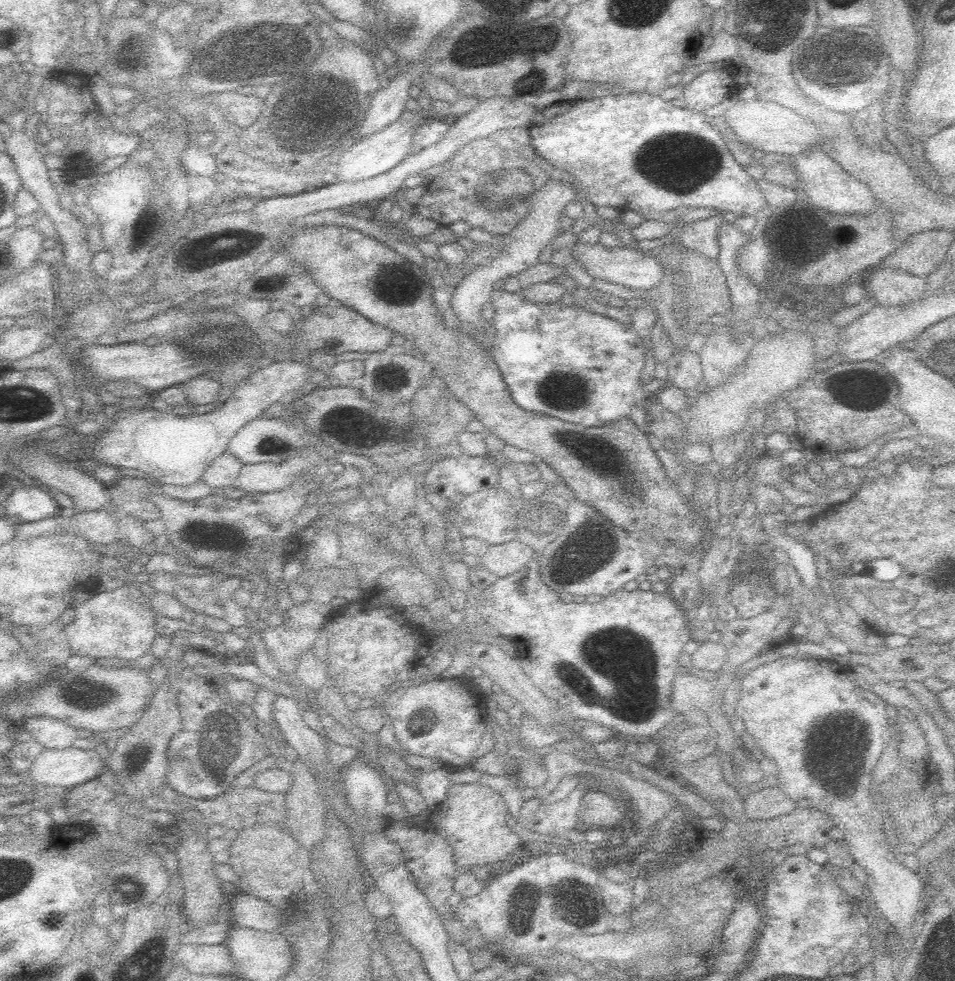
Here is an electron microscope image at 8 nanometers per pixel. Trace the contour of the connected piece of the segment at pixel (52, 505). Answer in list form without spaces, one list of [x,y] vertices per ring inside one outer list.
[[[25,486],[24,488],[15,488],[8,496],[6,500],[6,514],[14,519],[20,520],[20,522],[34,522],[39,521],[53,514],[60,512],[60,506],[54,499],[54,493],[44,487],[44,490],[36,488],[36,486]]]

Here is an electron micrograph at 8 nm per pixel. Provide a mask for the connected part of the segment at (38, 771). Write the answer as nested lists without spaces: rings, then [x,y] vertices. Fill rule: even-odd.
[[[72,745],[62,750],[44,750],[34,760],[30,776],[42,784],[56,782],[68,789],[78,786],[87,780],[99,778],[106,770],[104,762],[96,756],[96,752],[92,754],[94,756],[88,756],[88,752],[84,754]]]

